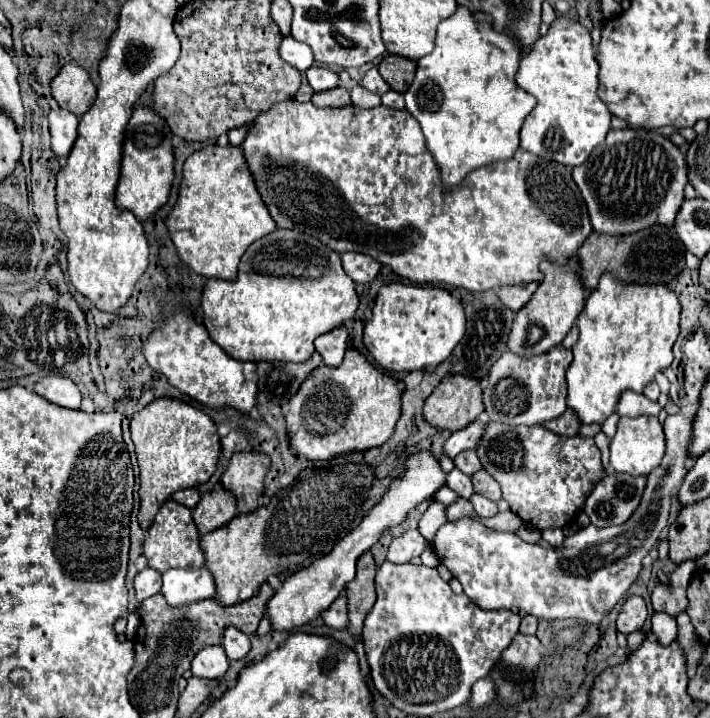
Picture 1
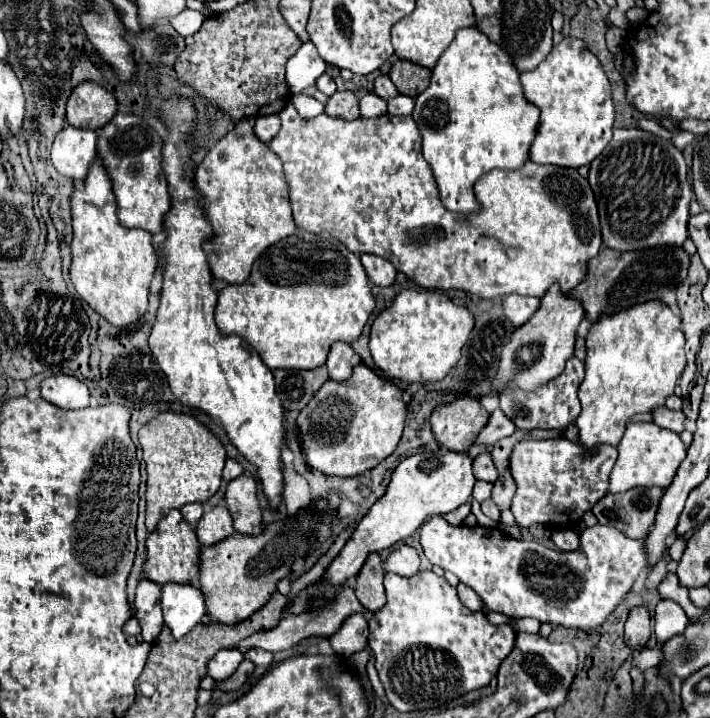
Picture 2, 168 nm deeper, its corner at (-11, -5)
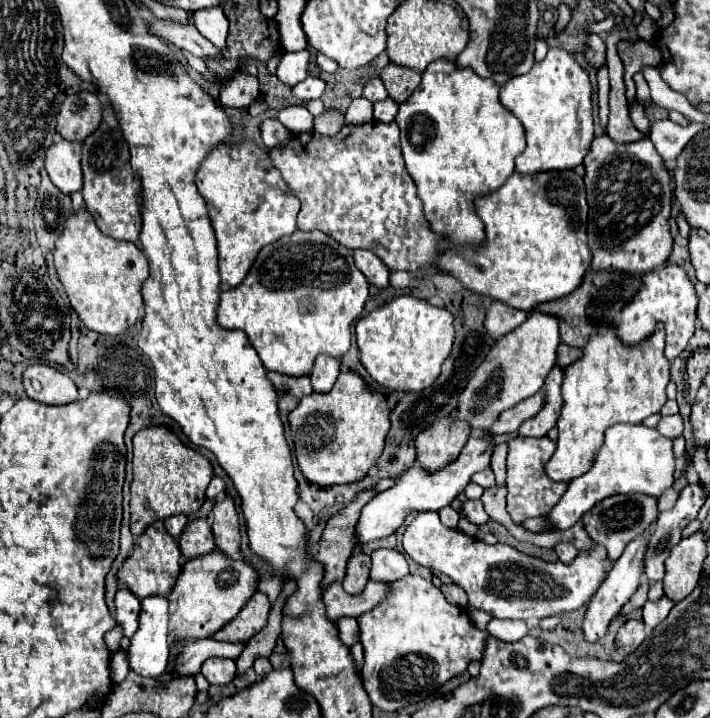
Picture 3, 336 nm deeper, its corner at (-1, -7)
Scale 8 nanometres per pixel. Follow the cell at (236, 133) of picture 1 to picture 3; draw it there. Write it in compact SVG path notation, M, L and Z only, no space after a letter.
M267 119L261 125L261 137L269 149L277 149L287 143L287 139L291 137L291 131L285 125L281 125L277 119Z

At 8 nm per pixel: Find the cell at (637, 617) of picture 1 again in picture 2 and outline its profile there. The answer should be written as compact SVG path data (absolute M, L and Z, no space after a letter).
M633 607L625 623L625 643L629 647L643 647L651 635L651 615L647 607Z

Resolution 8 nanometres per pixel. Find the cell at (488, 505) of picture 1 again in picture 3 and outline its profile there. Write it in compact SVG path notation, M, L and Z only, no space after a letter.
M465 501L461 505L461 513L475 525L483 525L489 521L489 515L485 513L483 509L483 503L481 501Z

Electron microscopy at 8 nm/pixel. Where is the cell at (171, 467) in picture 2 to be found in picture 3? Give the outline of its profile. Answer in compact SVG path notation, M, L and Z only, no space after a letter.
M145 427L133 437L133 483L131 483L131 533L141 535L151 523L179 513L191 515L205 501L205 489L213 477L211 463L185 447L167 427Z

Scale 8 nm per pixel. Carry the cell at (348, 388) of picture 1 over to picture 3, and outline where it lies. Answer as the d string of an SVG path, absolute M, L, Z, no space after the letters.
M341 371L329 393L313 393L289 413L295 457L309 483L331 487L361 481L383 453L389 431L385 395L371 391L355 371Z

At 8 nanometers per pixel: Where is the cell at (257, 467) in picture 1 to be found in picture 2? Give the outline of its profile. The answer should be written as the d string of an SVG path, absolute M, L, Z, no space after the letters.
M241 475L229 481L225 491L227 507L233 517L235 531L243 535L253 535L261 531L263 511L257 497L257 481L251 475Z

